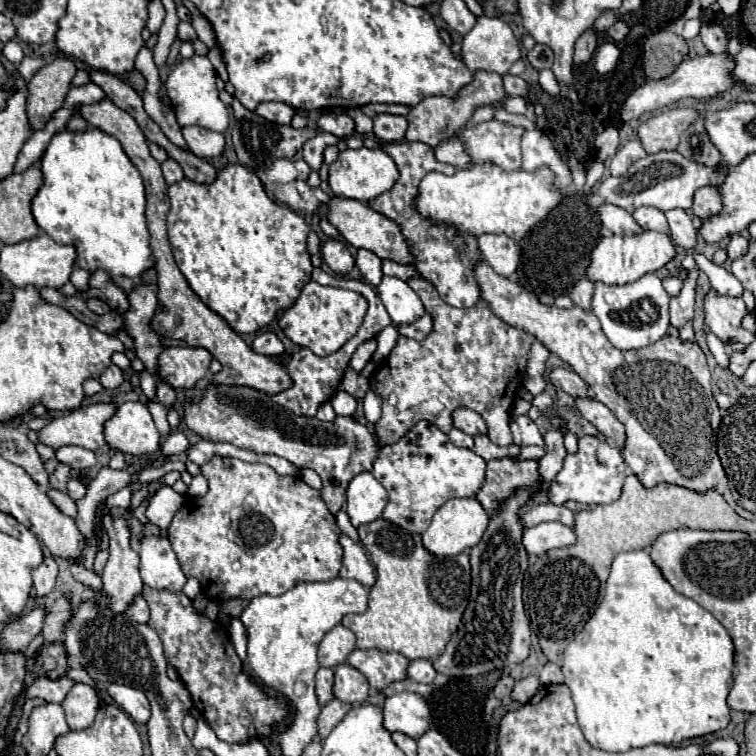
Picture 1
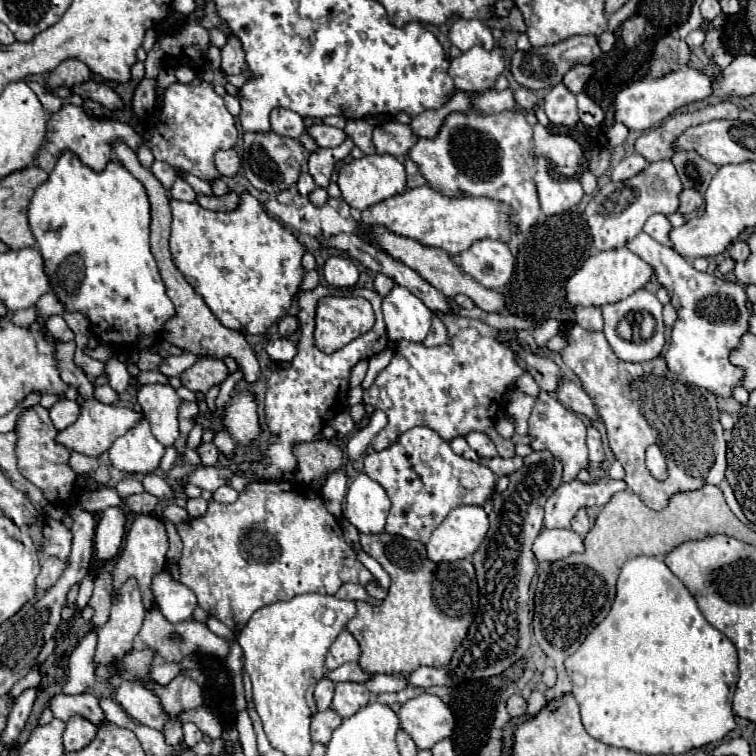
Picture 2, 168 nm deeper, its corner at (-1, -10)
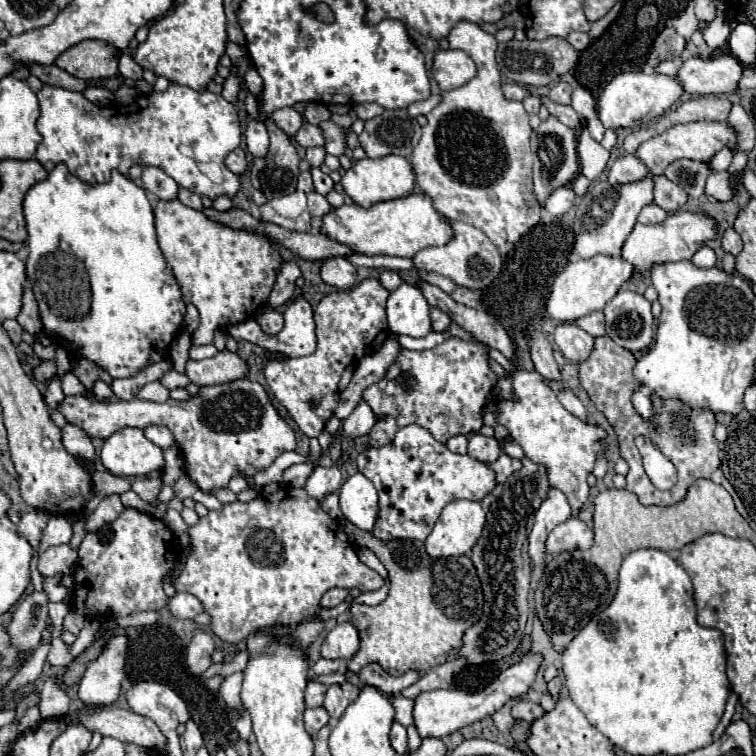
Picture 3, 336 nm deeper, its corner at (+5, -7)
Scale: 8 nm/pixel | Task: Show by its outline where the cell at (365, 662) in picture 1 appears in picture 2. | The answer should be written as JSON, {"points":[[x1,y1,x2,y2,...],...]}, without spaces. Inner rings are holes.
{"points":[[344,663,342,667,334,669,328,673,328,679,332,679,334,683,340,683,340,681,356,681,356,683,366,683,372,679,370,673,362,671,358,667,358,663]]}

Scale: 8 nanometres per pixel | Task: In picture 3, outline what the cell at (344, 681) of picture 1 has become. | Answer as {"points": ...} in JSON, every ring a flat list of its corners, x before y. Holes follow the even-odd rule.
{"points":[[350,682,332,684,332,686,328,688,328,692,326,692,324,708,326,708,326,712,328,712,334,720,338,720,338,718,344,714,346,706,358,698,358,694,360,694,360,688,354,686,354,684,350,684]]}

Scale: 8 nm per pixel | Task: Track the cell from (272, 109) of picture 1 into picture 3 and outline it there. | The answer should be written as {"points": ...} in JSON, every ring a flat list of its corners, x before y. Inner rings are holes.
{"points":[[278,108,272,118,288,136,294,136,302,126,302,116,294,108]]}

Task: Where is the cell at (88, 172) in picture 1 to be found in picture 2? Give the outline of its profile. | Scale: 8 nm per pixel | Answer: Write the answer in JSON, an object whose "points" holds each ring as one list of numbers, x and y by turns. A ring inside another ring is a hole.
{"points":[[64,151,58,157,48,181,36,189,30,201,28,221,58,299,64,303,66,311,84,313,102,343,128,347,140,333,162,333,164,321,174,315,174,305,164,291,162,277,150,253,150,205,144,185,130,175,120,161,110,161,106,169,98,173,86,167,72,151]]}

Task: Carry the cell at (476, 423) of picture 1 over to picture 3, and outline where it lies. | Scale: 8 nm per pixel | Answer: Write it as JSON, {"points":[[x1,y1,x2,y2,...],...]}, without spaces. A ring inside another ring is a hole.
{"points":[[482,434,470,436,468,456,488,464,488,462,494,462,500,456,500,452,502,452,502,448,500,448,500,442,496,438,488,438,488,436,482,436]]}

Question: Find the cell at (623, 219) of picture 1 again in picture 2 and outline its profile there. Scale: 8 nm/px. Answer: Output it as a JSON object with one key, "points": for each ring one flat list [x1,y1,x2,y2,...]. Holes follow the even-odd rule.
{"points":[[638,233,626,243,626,247,654,267,658,281,668,289,670,301,678,309,678,321,672,327,670,349,664,353,668,369,696,387,708,389,714,395,730,397,732,387,740,385,744,375,742,369,728,361,728,353,738,345,744,331,748,331,744,287,696,271,682,255,660,245,646,233]]}

